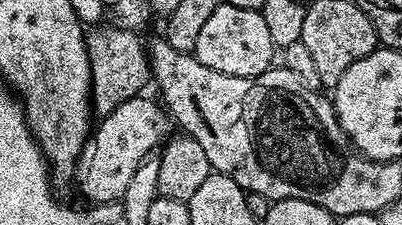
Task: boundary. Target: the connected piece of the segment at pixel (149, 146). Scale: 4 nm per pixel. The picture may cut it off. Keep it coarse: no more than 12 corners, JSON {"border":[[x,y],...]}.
{"border":[[156,98],[123,101],[96,124],[75,184],[90,204],[121,201],[170,138]]}

